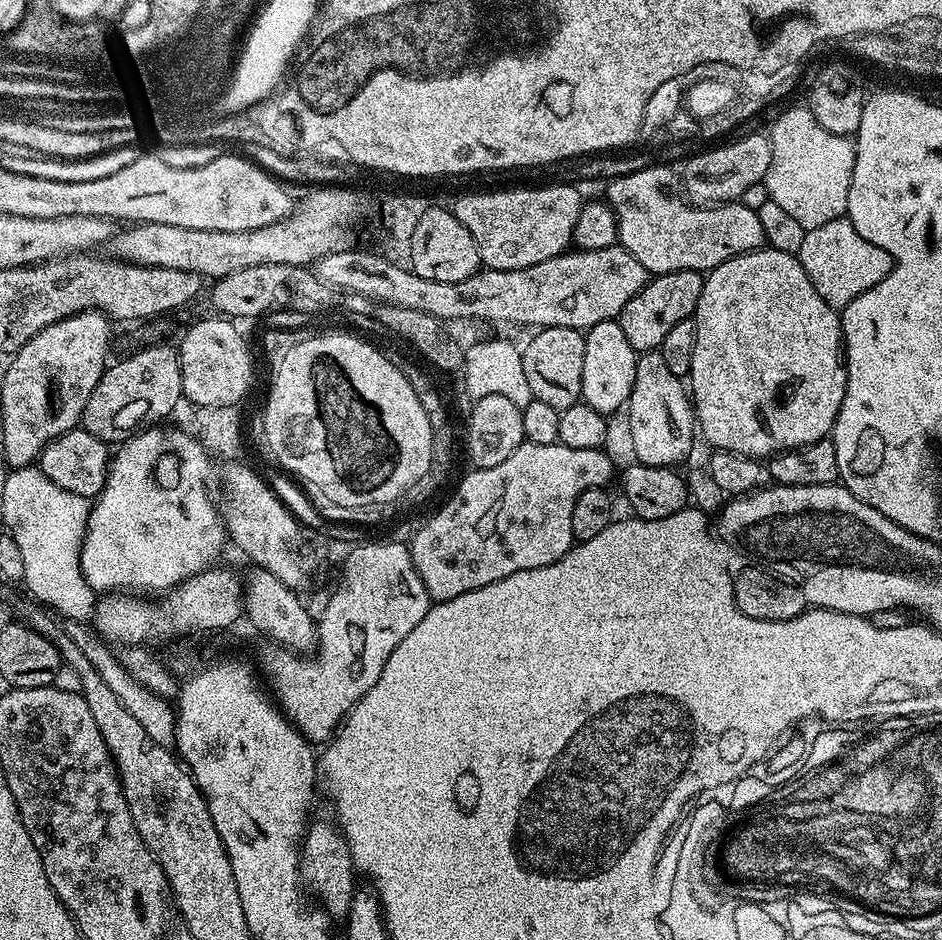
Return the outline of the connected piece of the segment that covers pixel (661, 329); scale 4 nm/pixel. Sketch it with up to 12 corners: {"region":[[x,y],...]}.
{"region":[[653,275],[618,319],[637,354],[695,313],[704,276]]}

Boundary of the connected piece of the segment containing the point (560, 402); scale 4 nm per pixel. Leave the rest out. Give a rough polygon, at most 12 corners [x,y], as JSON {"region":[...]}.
{"region":[[548,327],[520,353],[533,397],[581,403],[584,332]]}

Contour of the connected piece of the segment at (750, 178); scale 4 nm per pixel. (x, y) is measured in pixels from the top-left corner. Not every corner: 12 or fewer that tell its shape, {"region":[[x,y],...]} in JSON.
{"region":[[756,132],[684,164],[697,206],[739,201],[761,183],[772,141]]}

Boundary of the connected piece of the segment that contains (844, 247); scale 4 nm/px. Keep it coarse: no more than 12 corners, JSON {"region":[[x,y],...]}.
{"region":[[847,220],[809,228],[798,259],[843,310],[892,269]]}

